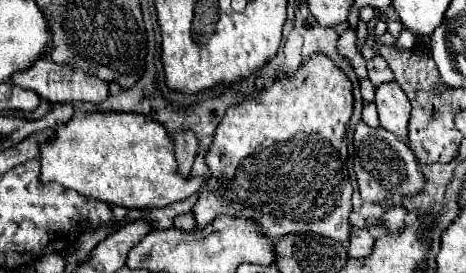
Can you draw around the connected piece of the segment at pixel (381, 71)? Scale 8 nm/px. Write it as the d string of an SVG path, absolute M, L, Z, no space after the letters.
M374 56L372 60L368 60L366 68L368 68L368 78L370 78L370 82L374 86L380 86L384 82L392 82L394 80L392 70L390 70L388 62L382 56Z

